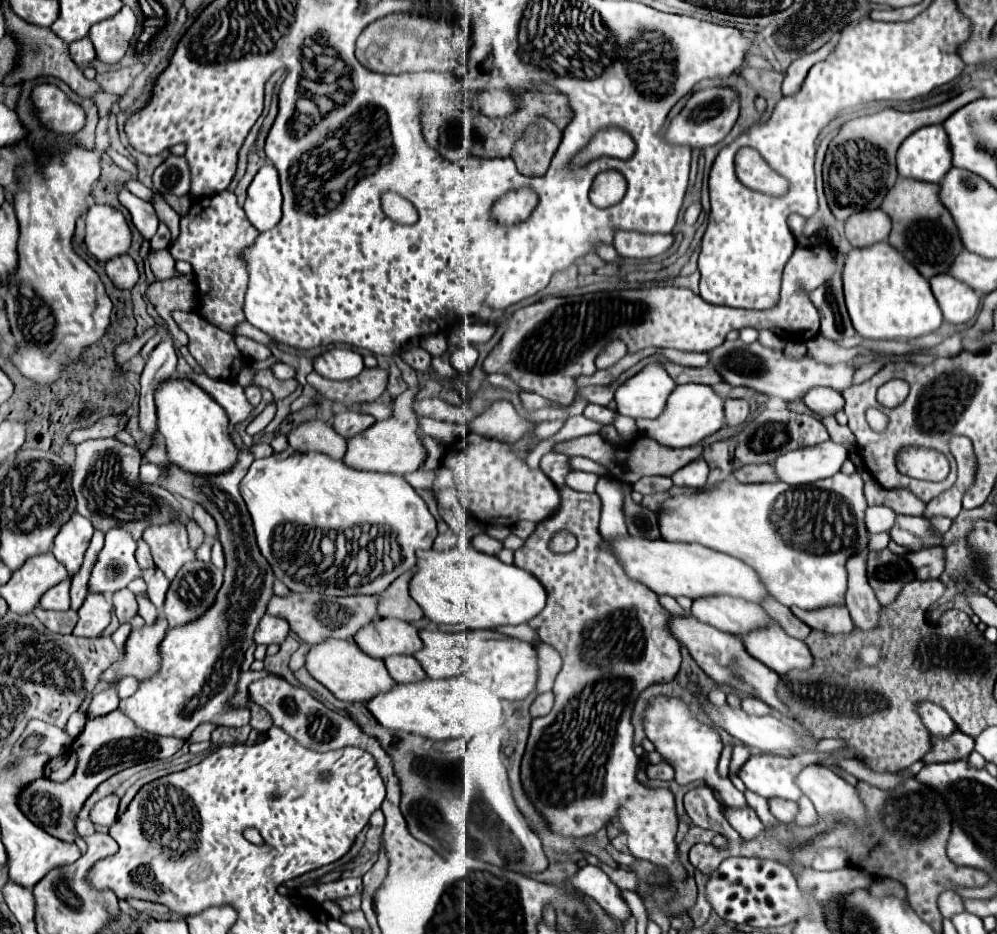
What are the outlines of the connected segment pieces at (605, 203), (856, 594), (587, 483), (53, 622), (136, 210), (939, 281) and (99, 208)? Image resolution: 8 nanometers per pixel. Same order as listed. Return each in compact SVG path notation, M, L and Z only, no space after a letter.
M604 171L592 183L590 201L596 207L610 207L616 205L624 193L626 193L624 177L618 171Z
M866 551L856 553L848 559L848 591L846 591L846 607L856 627L872 629L878 623L880 603L866 579Z
M572 471L568 473L568 481L566 485L574 491L584 491L584 493L592 493L594 487L596 487L596 481L598 481L598 475L594 473L584 473L584 471Z
M40 607L34 609L34 615L40 619L40 623L46 629L52 629L54 633L72 633L74 625L76 625L76 611L68 609L68 611L44 611Z
M122 189L122 191L118 193L118 199L120 199L120 203L130 211L132 223L136 225L136 229L140 231L140 235L142 235L146 241L150 241L150 239L156 235L156 229L158 229L156 209L154 209L150 203L146 203L146 201L138 199L136 195L132 195L128 189Z
M940 273L940 277L932 277L930 287L946 321L962 325L976 315L980 297L968 285L960 283L952 275Z
M92 205L86 215L86 247L100 261L128 253L132 243L124 215L108 205Z

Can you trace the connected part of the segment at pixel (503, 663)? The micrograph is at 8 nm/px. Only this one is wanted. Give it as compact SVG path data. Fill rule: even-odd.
M420 631L424 649L414 653L414 659L424 667L430 679L446 679L464 675L470 681L490 687L500 699L518 701L534 691L538 681L538 657L536 649L520 639L500 635L496 631L462 631L462 633L440 633ZM448 635L448 641L442 639Z

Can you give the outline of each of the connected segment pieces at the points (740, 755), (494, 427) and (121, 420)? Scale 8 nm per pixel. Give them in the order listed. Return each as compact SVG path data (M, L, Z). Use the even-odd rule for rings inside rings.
M736 745L732 753L732 763L730 763L730 773L738 773L738 769L748 761L750 749L746 745Z
M494 401L470 423L470 431L504 443L516 443L520 437L532 431L532 423L522 419L510 401Z
M124 413L120 415L112 415L112 417L106 417L102 421L98 421L96 425L88 427L88 429L76 429L72 435L70 435L70 441L72 443L82 443L86 439L98 439L98 437L116 437L120 431L124 431L128 425L128 417Z

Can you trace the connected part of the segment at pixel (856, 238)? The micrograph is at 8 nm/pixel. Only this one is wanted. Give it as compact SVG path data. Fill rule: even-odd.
M882 209L860 211L848 217L846 225L846 239L852 247L868 247L878 241L886 241L890 233L888 215Z

